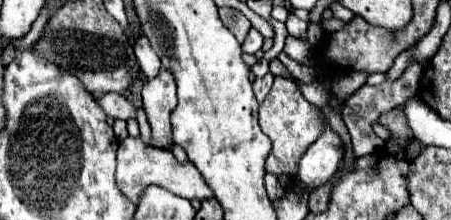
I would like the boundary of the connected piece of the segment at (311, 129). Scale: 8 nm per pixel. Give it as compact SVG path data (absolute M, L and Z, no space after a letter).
M275 76L267 98L259 106L259 126L273 142L273 150L267 158L267 172L277 176L289 174L291 178L297 174L299 158L325 130L321 110L305 102L299 86L291 78L283 78L283 76Z

